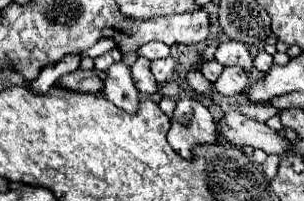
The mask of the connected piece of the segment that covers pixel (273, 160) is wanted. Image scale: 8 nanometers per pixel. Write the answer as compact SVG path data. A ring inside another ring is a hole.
M269 155L269 157L265 159L265 163L263 163L263 173L265 173L269 179L275 177L277 167L279 167L279 161L281 161L279 155Z

